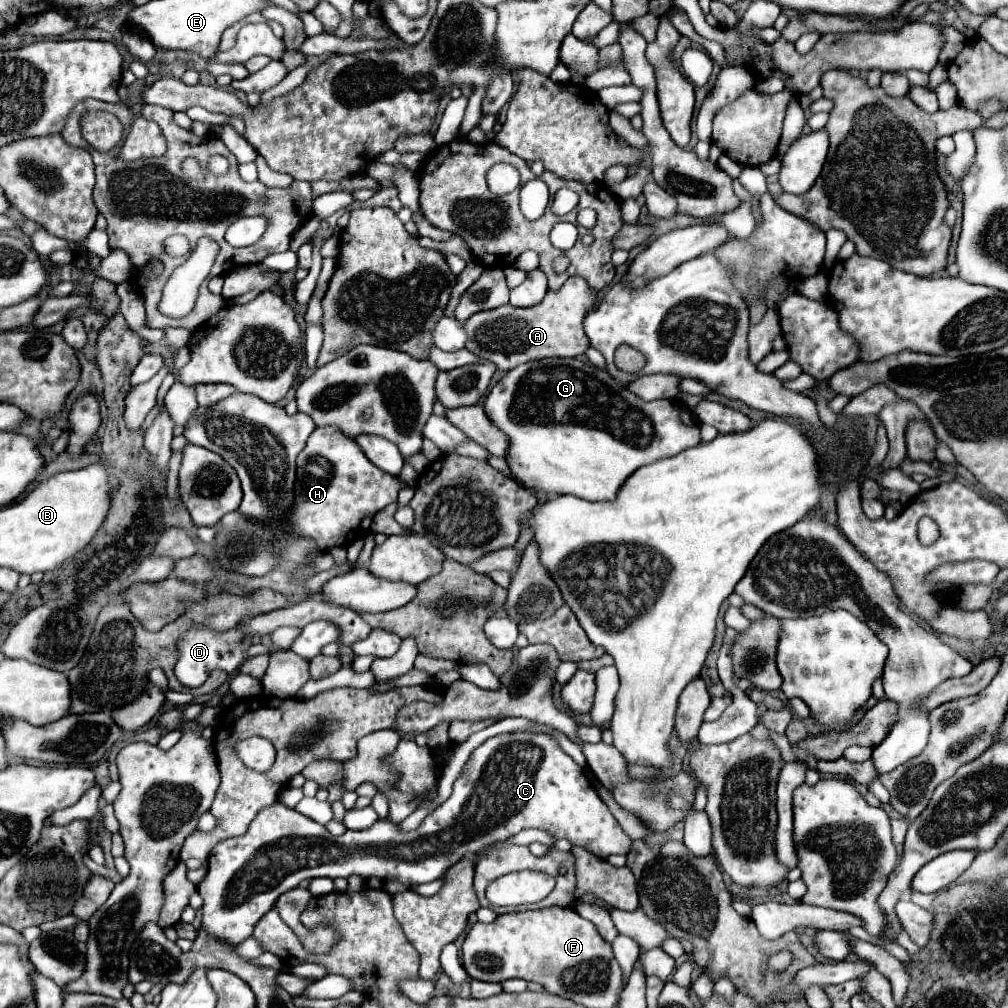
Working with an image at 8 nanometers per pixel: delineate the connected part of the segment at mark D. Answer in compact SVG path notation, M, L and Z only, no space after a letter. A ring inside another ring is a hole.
M189 629L179 641L179 659L175 663L175 677L185 687L201 687L209 673L221 669L225 673L235 673L245 661L243 653L243 635L237 629L229 629L225 633L215 633L211 629Z

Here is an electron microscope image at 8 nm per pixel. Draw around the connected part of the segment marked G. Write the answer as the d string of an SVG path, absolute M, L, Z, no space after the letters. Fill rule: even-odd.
M579 359L531 361L511 369L483 401L489 421L509 437L507 465L525 489L543 491L547 495L569 493L587 501L615 499L621 483L641 465L673 457L699 445L699 423L691 417L689 409L673 401L671 411L669 399L647 403L619 385L609 373L585 373L585 367L587 365ZM577 409L587 409L589 415L579 417L575 413Z

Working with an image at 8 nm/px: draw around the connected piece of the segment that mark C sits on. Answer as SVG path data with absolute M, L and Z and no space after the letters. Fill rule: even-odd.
M515 731L491 737L471 753L465 769L469 769L469 781L455 781L451 797L433 813L429 813L415 831L403 831L397 823L389 819L379 819L369 829L345 831L341 837L333 837L323 825L297 813L295 809L285 807L279 801L275 801L271 807L261 809L261 813L257 813L257 817L251 821L245 835L219 843L209 855L207 873L197 885L197 891L203 897L205 931L215 937L221 935L221 939L237 945L253 933L259 917L273 907L275 897L279 897L287 889L297 887L301 881L315 877L337 879L333 875L359 875L363 879L395 879L405 887L431 883L461 857L473 855L495 841L505 841L517 835L521 829L531 827L549 833L553 839L567 839L571 845L583 847L601 859L607 859L609 855L627 855L631 849L631 837L625 837L615 817L609 813L607 805L591 787L583 769L579 765L575 769L575 761L567 753L563 753L559 745L549 739L549 735Z

